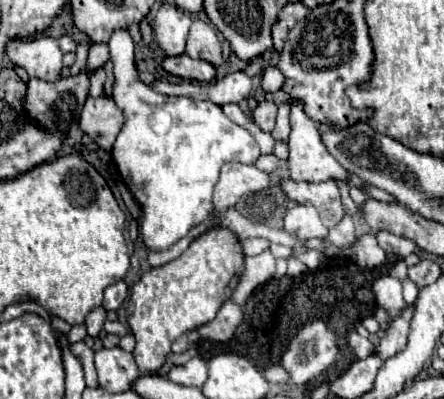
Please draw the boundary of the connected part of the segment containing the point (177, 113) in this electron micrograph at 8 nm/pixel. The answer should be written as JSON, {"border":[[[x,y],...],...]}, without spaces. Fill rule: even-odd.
{"border":[[[116,29],[108,45],[114,63],[112,99],[126,115],[126,123],[112,149],[112,159],[142,207],[144,245],[150,251],[168,249],[190,227],[202,223],[212,213],[212,189],[218,181],[220,167],[228,161],[254,163],[260,157],[260,149],[254,137],[230,121],[218,105],[190,97],[160,95],[142,83],[128,29]]]}

